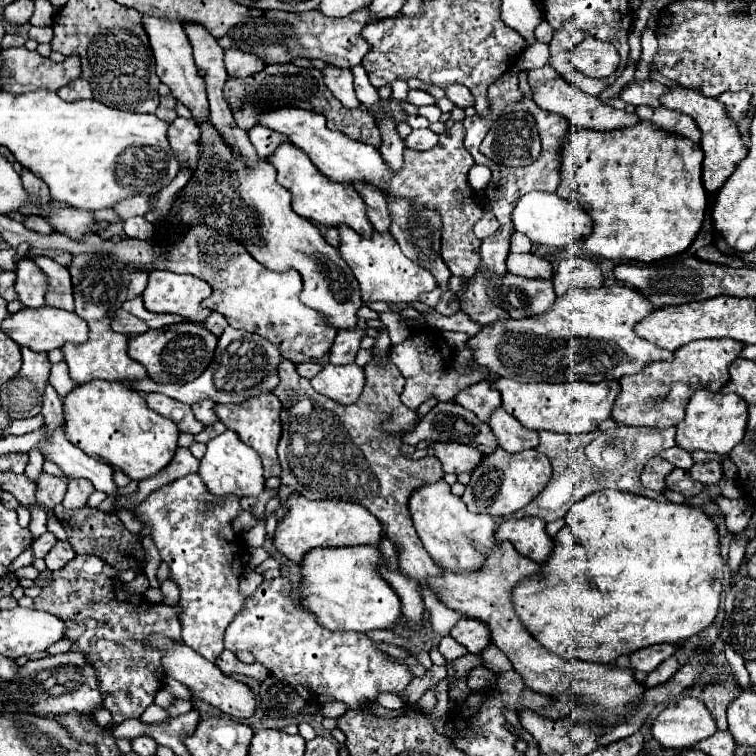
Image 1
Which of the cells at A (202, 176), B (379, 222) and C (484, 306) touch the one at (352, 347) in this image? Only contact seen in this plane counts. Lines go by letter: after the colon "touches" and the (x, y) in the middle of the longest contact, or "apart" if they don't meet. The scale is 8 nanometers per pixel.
A: touches (347, 329)
B: apart
C: apart

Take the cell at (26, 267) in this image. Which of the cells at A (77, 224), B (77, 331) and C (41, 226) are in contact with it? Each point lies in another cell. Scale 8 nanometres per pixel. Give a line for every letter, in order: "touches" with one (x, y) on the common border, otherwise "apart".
A: apart
B: touches (33, 307)
C: apart

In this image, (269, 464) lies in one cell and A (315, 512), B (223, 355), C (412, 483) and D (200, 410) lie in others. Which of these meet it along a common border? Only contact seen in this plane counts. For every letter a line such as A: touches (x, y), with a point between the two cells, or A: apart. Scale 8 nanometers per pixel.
A: apart
B: touches (245, 400)
C: touches (280, 433)
D: touches (214, 412)

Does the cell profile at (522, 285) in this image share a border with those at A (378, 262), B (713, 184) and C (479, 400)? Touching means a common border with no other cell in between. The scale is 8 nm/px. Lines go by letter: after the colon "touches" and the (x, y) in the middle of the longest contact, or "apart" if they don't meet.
A: apart
B: apart
C: apart

